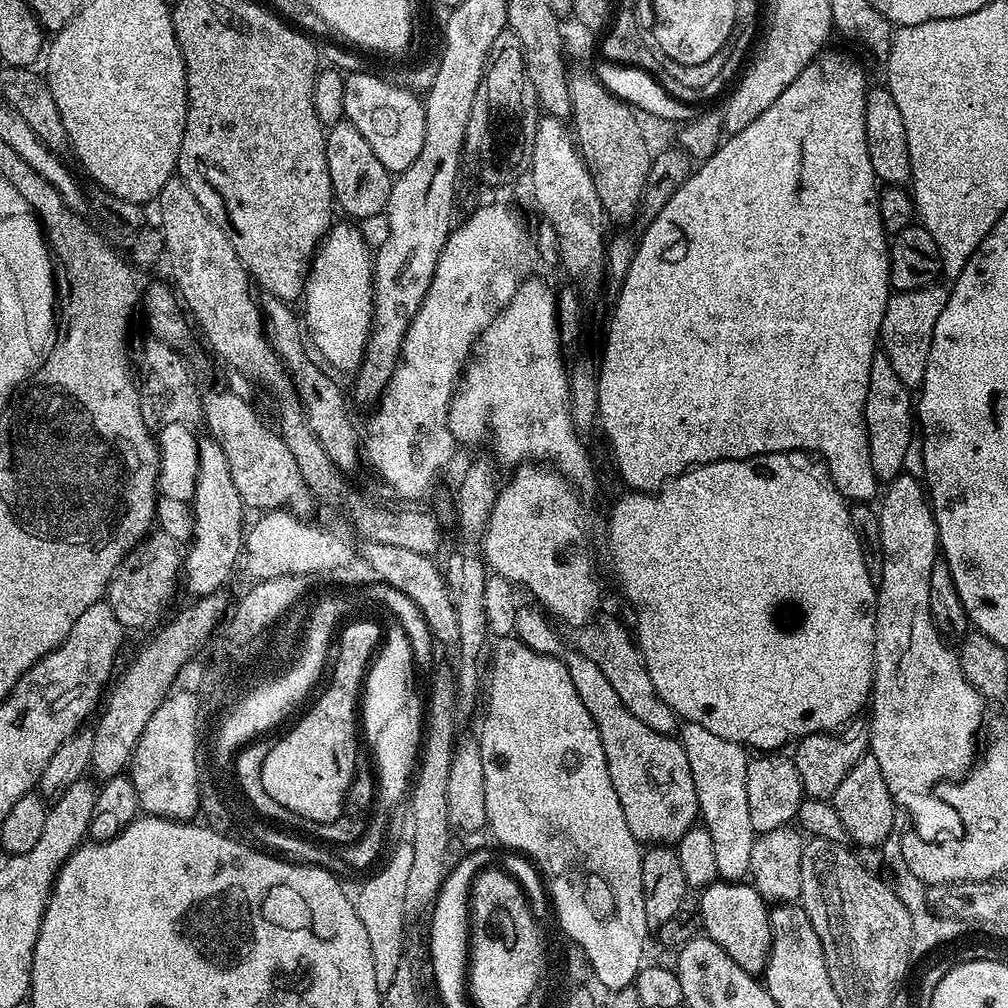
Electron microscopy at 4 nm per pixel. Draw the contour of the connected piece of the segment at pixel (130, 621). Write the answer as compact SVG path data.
M160 529L151 531L116 568L108 583L106 603L126 630L148 630L163 616L164 606L171 602L176 586L179 587L181 574L182 548L179 542Z

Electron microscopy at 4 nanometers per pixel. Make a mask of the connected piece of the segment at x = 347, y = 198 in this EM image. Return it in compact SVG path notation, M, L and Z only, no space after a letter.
M345 118L327 129L324 145L332 195L339 211L341 208L348 215L345 217L357 221L368 220L379 212L381 215L387 209L394 176L386 170L386 166L382 166L382 162L378 162L374 150L370 150L370 142L366 142L366 138L362 138L362 134L358 134L355 126Z

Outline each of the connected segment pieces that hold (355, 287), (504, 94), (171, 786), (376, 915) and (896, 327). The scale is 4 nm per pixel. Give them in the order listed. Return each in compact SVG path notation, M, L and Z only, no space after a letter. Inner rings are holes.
M333 223L312 258L302 297L302 324L310 337L311 347L324 355L323 363L333 364L338 371L352 374L364 361L364 351L372 335L374 252L371 247L368 249L355 223L344 223L348 224Z
M506 30L494 38L494 46L484 66L484 81L474 94L474 106L466 126L464 156L472 159L472 168L482 183L500 188L510 183L523 168L525 171L541 115L536 91L526 74L522 42L518 42L518 34Z
M187 697L168 702L164 700L154 710L150 722L142 730L142 738L130 761L130 775L138 794L140 812L149 816L188 816L196 806L196 781L193 767L192 707Z
M383 866L377 867L372 872L372 877L360 888L360 893L355 893L354 903L356 913L362 921L362 926L366 930L366 936L372 940L370 956L374 958L374 982L383 990L394 982L394 974L398 971L400 961L405 959L404 952L404 902L406 896L406 881L408 875L394 874L394 876L384 876Z
M937 282L918 290L893 291L888 297L878 344L882 354L890 358L894 374L898 374L898 378L910 390L919 389L924 383L926 362L930 358L930 346L934 338L934 322L938 322L938 314L942 314L942 306L946 306L948 301L948 288L942 285Z

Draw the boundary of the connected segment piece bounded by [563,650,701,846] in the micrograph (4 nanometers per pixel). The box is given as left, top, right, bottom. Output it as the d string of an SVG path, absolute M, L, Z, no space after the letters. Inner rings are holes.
M569 652L569 656L563 657L564 665L570 670L578 698L582 698L586 710L590 710L590 718L594 718L598 726L606 750L610 782L614 782L618 802L622 802L622 814L626 814L630 834L644 846L675 845L701 815L686 750L675 735L658 734L658 730L650 730L650 726L638 722L638 718L622 706L622 698L618 698L614 686L606 682L606 674L582 653Z

